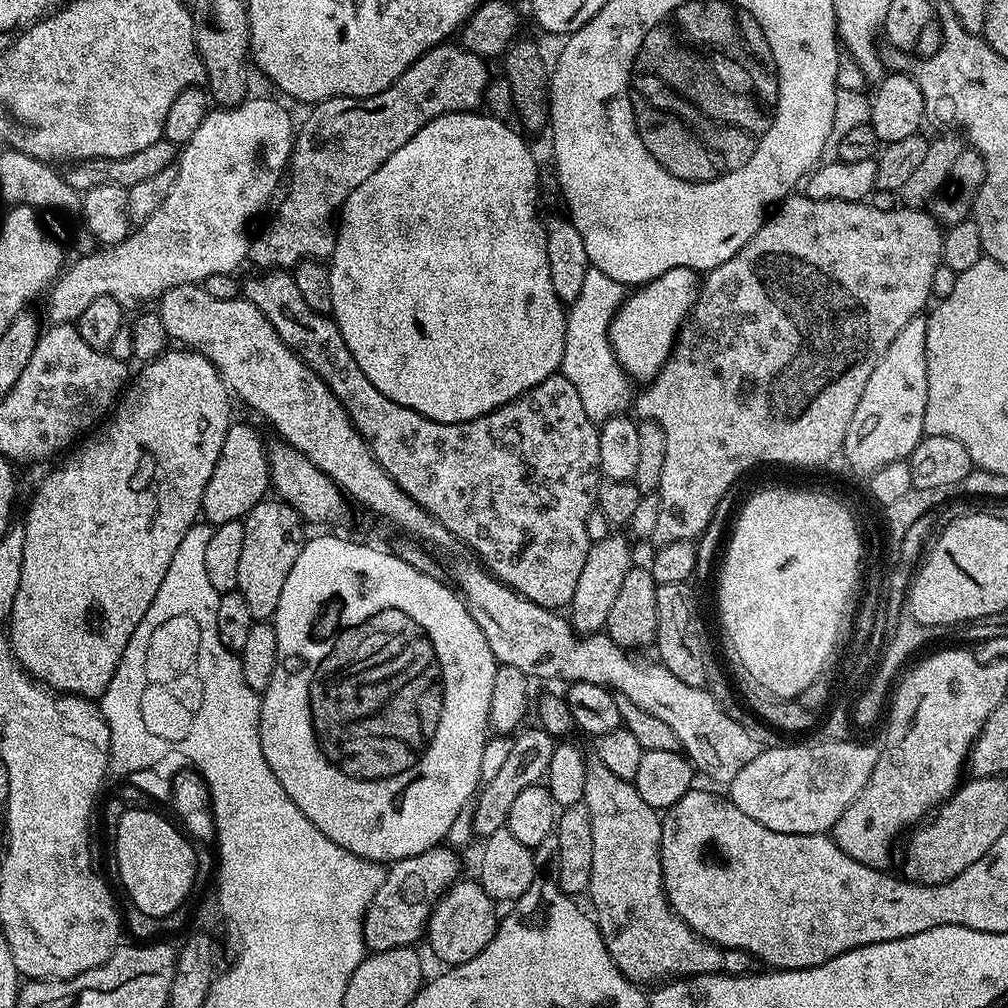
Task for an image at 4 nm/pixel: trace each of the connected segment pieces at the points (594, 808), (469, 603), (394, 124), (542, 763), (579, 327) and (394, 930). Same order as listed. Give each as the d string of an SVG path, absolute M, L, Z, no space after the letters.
M589 759L582 803L590 810L590 830L594 830L594 862L590 862L590 882L586 896L592 899L591 911L596 925L604 935L606 950L625 981L652 986L669 978L709 974L749 975L753 971L752 964L754 965L754 957L749 952L737 948L720 948L709 940L703 940L670 906L668 896L664 893L660 862L662 816L657 809L642 802L642 794L638 794L635 783L618 778L618 774L612 773L600 760Z
M471 563L454 565L452 576L468 613L474 622L478 622L478 630L486 634L486 642L490 642L497 665L514 666L514 670L522 670L522 674L529 678L536 679L537 676L540 680L585 680L630 698L634 706L642 706L646 714L654 714L654 718L666 722L666 726L678 734L680 748L688 759L712 780L731 782L743 764L756 757L756 740L744 736L741 722L721 712L719 705L713 702L708 704L712 716L704 716L704 688L678 682L678 678L659 662L639 664L631 660L628 657L631 655L619 648L607 634L577 635L571 623L563 615L560 617L559 611L530 602L477 563Z
M445 42L439 44L436 48L432 48L425 56L420 56L412 65L402 73L399 78L390 86L386 86L386 90L382 90L373 96L335 96L329 100L321 100L319 104L311 109L312 112L304 120L304 125L299 125L298 131L294 136L292 146L292 159L290 161L290 171L286 176L286 188L288 184L288 193L284 196L284 201L280 204L280 209L276 212L276 217L272 220L272 225L261 234L260 237L253 239L248 246L247 263L257 264L260 270L292 270L302 260L318 260L327 261L332 255L334 246L336 245L336 223L340 207L346 202L346 198L355 188L362 186L362 182L366 182L366 178L370 178L370 174L374 174L374 170L378 170L378 166L382 166L382 162L386 162L386 158L390 158L390 154L394 154L394 150L406 146L406 142L410 142L410 138L414 138L414 134L418 134L418 130L422 130L422 126L426 126L434 118L445 116L451 112L474 112L481 107L480 103L484 100L484 91L488 88L488 64L489 61L483 56L479 56L476 52L468 52L459 43Z
M533 726L532 729L524 732L519 731L514 737L512 749L499 769L494 779L485 783L477 793L472 806L472 828L473 833L485 838L492 835L496 830L505 827L510 814L511 803L522 790L528 786L541 783L548 775L551 755L556 749L555 737L547 731Z
M589 267L581 293L569 305L565 315L561 375L574 386L585 407L586 416L597 424L623 416L634 404L634 381L624 372L608 341L612 319L626 300L625 285L614 282L610 274Z
M437 846L422 854L414 854L410 858L397 860L385 871L382 886L378 886L364 916L364 947L369 953L395 948L411 948L419 945L419 940L421 943L425 939L432 907L440 901L441 896L447 892L451 884L461 879L460 860L455 854L457 853L451 847Z

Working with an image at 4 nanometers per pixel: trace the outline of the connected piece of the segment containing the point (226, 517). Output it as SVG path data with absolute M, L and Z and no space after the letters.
M239 422L229 424L226 442L222 442L222 454L218 454L218 462L214 462L214 474L210 474L210 482L206 482L200 510L203 519L213 526L235 520L242 521L244 537L242 538L242 555L238 558L236 586L242 598L246 598L246 607L250 609L253 621L256 622L268 622L275 617L278 610L278 598L282 598L282 586L290 574L290 569L294 567L294 562L298 562L298 554L306 539L305 521L289 504L283 502L256 504L267 492L270 492L268 454L265 445L260 445L259 434L248 424L239 424Z

